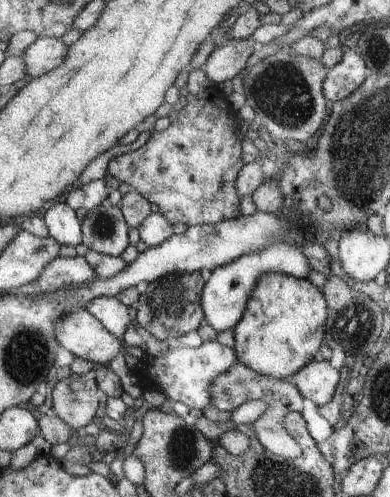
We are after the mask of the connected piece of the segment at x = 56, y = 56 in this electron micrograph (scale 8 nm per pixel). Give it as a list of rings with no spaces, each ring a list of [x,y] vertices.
[[[38,37],[23,54],[24,64],[28,66],[26,75],[34,79],[56,69],[66,60],[68,48],[62,38]]]

